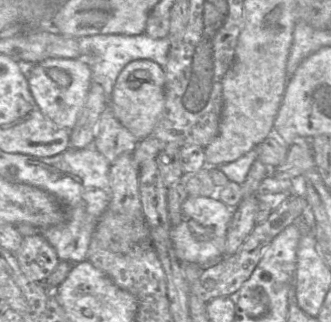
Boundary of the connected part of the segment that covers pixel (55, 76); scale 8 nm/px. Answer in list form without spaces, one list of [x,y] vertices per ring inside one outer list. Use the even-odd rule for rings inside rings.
[[[48,58],[25,68],[30,91],[43,114],[58,127],[71,130],[93,83],[87,62],[80,59]]]

